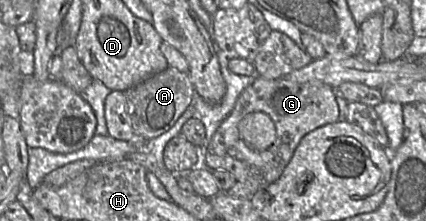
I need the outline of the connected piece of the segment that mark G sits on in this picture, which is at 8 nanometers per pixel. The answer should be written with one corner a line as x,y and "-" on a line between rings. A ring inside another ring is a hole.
255,76
253,83
241,92
233,109
222,120
209,142
202,159
204,166
212,171
221,169
230,172
236,181
248,184
255,193
279,179
306,134
339,121
337,95
336,89
318,80
299,83
284,77
265,79
-
252,112
267,114
276,128
275,141
264,151
249,148
240,137
239,123

